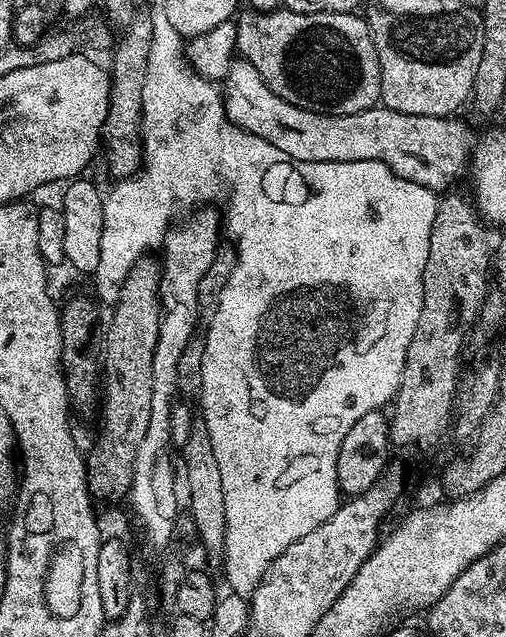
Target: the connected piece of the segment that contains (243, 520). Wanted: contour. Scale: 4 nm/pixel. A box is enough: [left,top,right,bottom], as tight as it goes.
[94,23,433,598]

